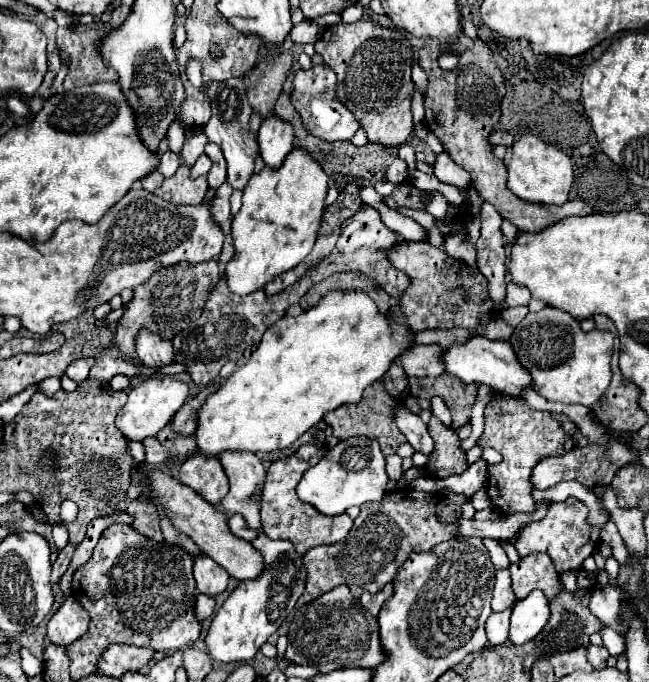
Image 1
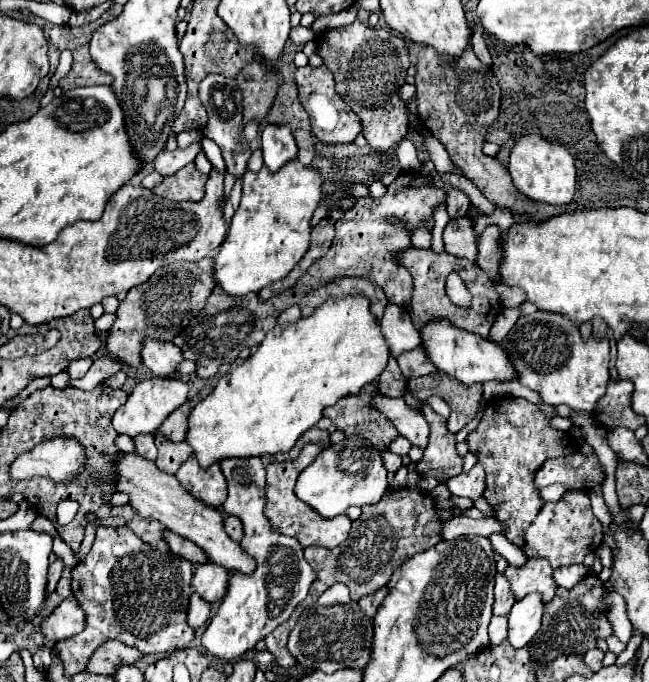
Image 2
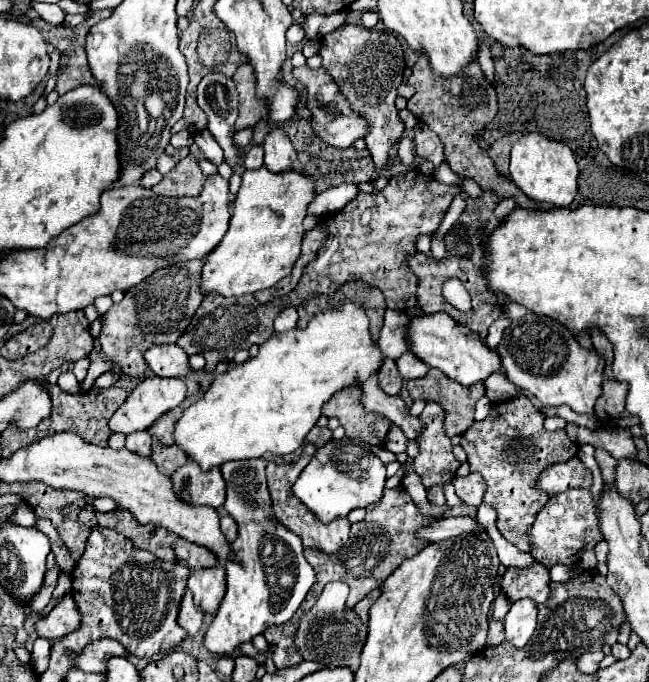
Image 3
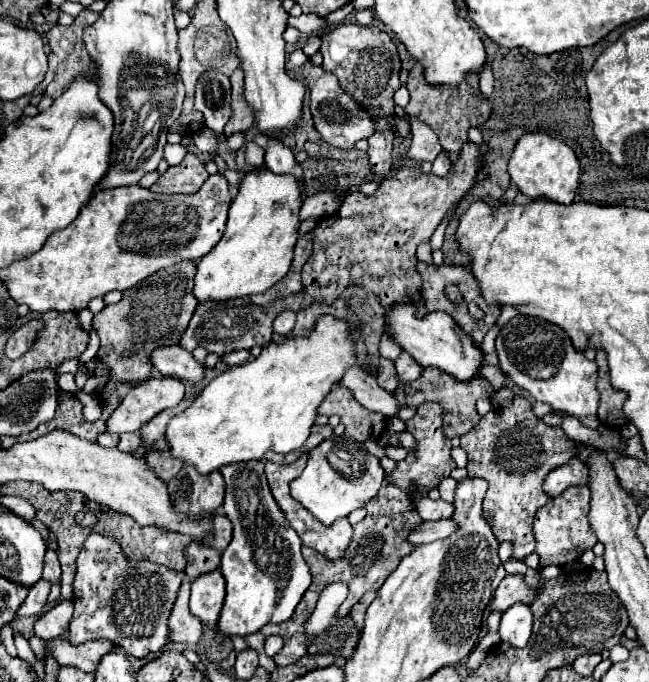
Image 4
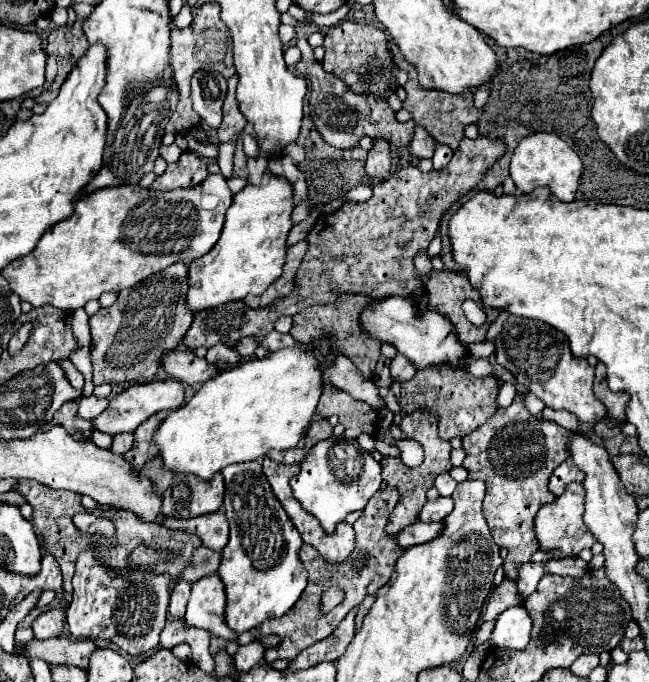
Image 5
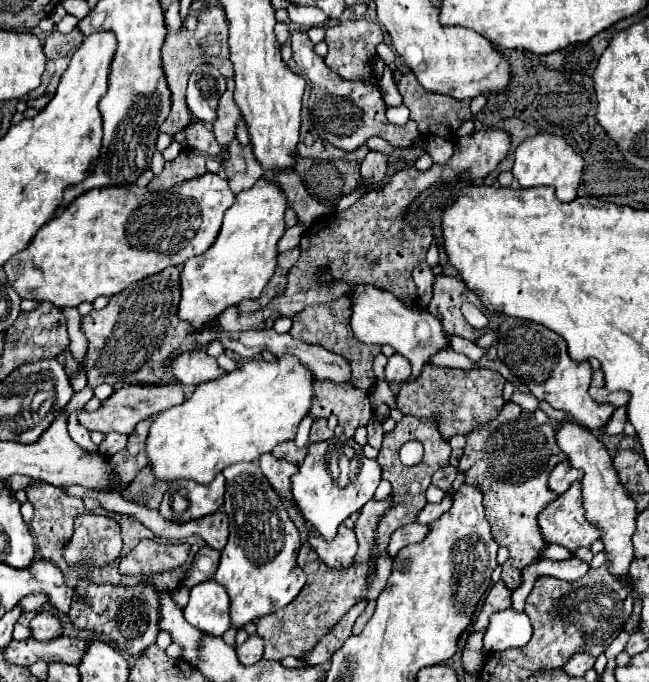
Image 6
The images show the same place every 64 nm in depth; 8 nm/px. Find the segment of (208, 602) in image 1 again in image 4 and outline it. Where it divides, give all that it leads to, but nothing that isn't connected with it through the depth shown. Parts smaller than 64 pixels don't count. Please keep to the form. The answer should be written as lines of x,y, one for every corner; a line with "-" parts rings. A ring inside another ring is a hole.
184,580
178,590
172,614
168,618
168,640
198,646
202,642
202,624
194,620
194,616
188,612
188,598
190,598
190,580

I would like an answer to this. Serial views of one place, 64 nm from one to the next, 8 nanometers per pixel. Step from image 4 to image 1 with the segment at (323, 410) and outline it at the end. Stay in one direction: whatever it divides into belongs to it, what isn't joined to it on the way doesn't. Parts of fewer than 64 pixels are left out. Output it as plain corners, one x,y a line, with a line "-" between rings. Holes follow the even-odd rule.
374,382
364,390
364,396
360,400
360,404
342,404
340,408
328,412
324,416
324,420
334,428
334,436
338,436
340,440
346,440
350,436
366,436
370,440
376,440
382,448
382,454
394,454
396,448
406,442
404,434
396,428
394,420
392,420
392,406
394,406
394,398
384,390
382,382

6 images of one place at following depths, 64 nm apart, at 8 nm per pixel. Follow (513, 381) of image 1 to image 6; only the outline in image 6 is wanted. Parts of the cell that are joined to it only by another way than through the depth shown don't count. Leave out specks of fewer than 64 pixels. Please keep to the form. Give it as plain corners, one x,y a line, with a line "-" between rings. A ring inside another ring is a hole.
354,286
350,292
350,326
354,332
354,338
364,344
390,344
396,352
406,356
412,362
412,373
407,380
411,382
420,374
422,366
428,362
428,358
438,352
440,348
448,346
446,332
440,328
440,320
436,320
426,310
420,310
420,306
406,306
396,296
392,296
388,290
380,290
376,286

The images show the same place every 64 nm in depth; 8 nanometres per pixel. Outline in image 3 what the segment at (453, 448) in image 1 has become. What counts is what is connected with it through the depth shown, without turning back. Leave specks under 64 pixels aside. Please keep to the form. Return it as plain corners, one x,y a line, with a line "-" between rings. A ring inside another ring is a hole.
426,402
424,412
420,414
424,430
420,432
418,446
420,452
412,462
414,472
422,478
424,488
432,488
452,480
460,462
452,454
450,438
444,434
444,410
436,402

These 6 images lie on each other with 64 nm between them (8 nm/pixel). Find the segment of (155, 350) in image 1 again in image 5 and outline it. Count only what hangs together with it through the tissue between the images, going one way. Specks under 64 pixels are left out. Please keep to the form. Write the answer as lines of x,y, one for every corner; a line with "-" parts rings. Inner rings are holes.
192,350
168,352
168,356
164,356
164,370
182,384
204,384
218,374
216,364
198,358

